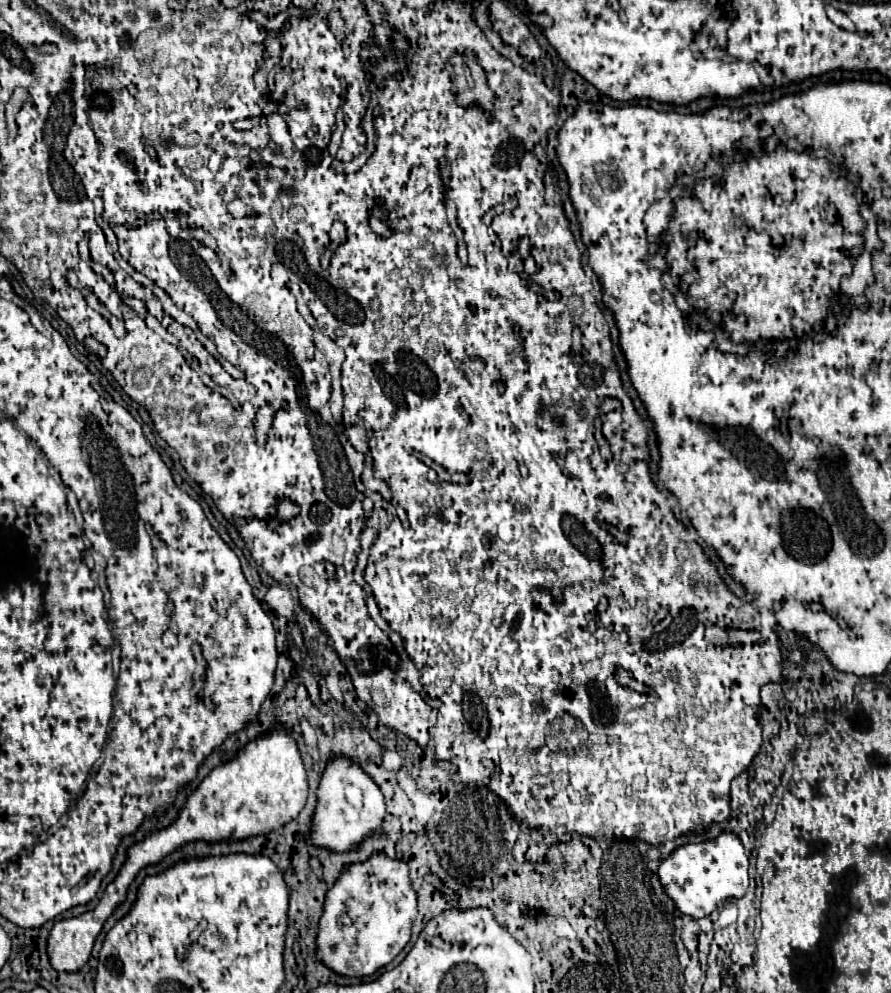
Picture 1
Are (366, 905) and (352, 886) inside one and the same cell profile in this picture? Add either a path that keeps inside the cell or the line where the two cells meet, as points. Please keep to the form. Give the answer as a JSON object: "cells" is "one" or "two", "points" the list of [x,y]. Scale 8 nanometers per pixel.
{"cells":"one","points":[[359,896]]}

